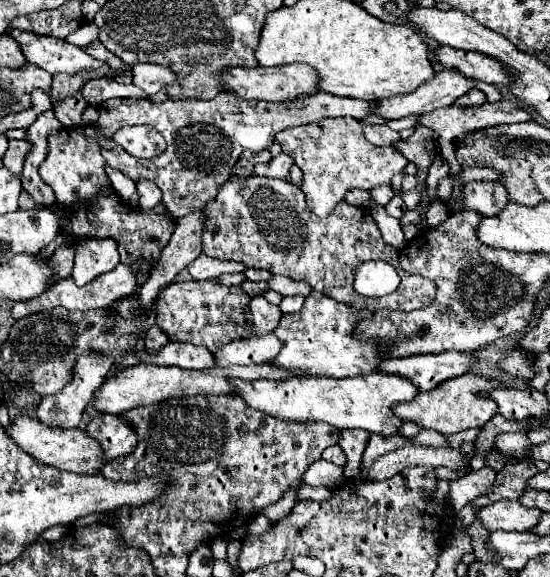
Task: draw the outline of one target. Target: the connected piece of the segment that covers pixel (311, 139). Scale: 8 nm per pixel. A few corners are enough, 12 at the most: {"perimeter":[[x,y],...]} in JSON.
{"perimeter":[[324,118],[276,140],[322,218],[348,190],[390,186],[408,164],[368,144],[356,118]]}

